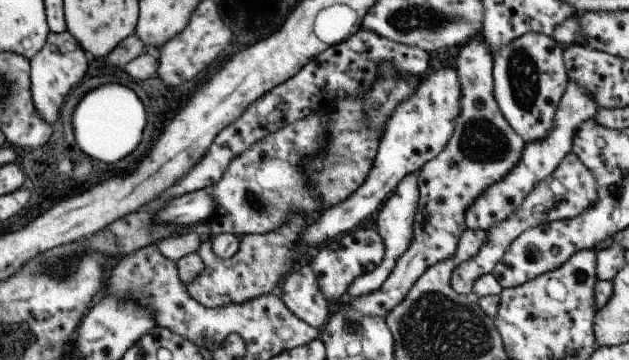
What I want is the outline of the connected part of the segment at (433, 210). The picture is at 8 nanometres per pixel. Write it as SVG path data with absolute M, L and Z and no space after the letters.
M481 33L460 47L456 64L455 74L460 84L459 112L444 149L415 173L419 191L415 211L418 221L413 221L412 239L376 291L352 298L340 308L350 308L367 316L386 317L428 266L454 255L458 238L467 228L465 211L468 206L488 186L500 181L520 159L525 143L496 105L491 76L492 54L481 39Z

